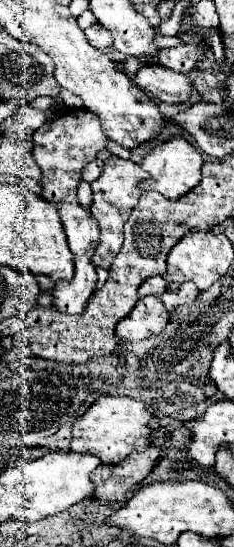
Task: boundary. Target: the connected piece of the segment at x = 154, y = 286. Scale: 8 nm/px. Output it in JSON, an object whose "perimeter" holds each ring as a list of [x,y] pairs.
{"perimeter":[[[151,277],[149,281],[145,281],[143,285],[141,285],[141,295],[159,295],[163,291],[163,281],[161,281],[161,277]]]}

